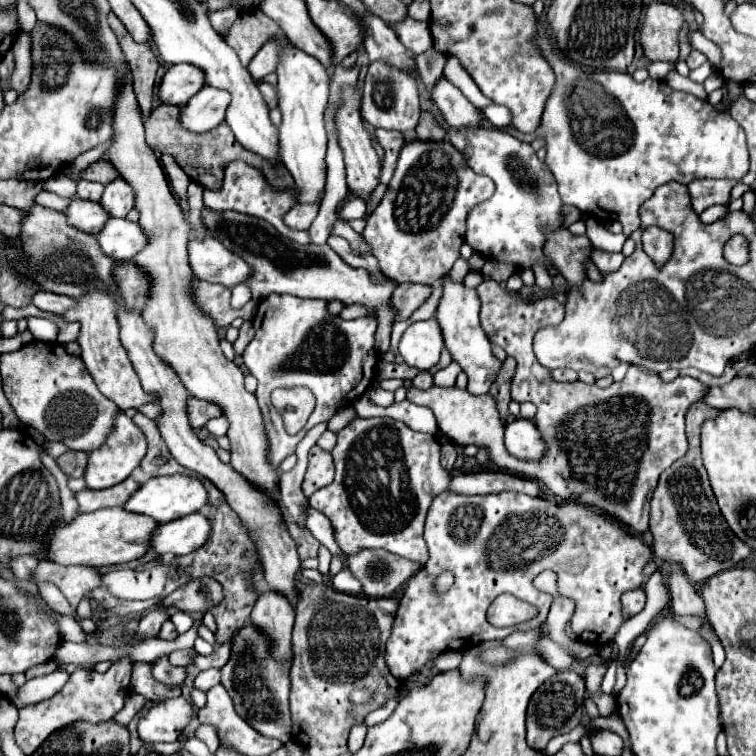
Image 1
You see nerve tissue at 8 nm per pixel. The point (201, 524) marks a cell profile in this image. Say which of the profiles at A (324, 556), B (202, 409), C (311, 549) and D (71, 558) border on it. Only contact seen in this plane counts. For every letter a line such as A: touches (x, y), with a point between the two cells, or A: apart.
A: apart
B: apart
C: apart
D: touches (150, 536)

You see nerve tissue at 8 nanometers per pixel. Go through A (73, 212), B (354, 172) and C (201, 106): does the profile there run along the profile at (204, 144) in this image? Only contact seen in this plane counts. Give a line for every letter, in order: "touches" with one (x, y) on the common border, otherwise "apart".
A: apart
B: apart
C: touches (194, 132)

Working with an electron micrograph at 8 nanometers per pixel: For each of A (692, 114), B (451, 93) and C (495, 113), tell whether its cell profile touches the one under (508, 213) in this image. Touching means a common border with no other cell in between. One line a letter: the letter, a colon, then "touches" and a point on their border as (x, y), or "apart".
A: touches (555, 181)
B: touches (467, 128)
C: touches (493, 127)

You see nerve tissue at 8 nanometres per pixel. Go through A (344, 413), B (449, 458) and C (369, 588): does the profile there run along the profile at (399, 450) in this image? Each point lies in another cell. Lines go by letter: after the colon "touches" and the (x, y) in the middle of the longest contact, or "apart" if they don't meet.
A: touches (346, 425)
B: touches (439, 458)
C: touches (390, 552)

